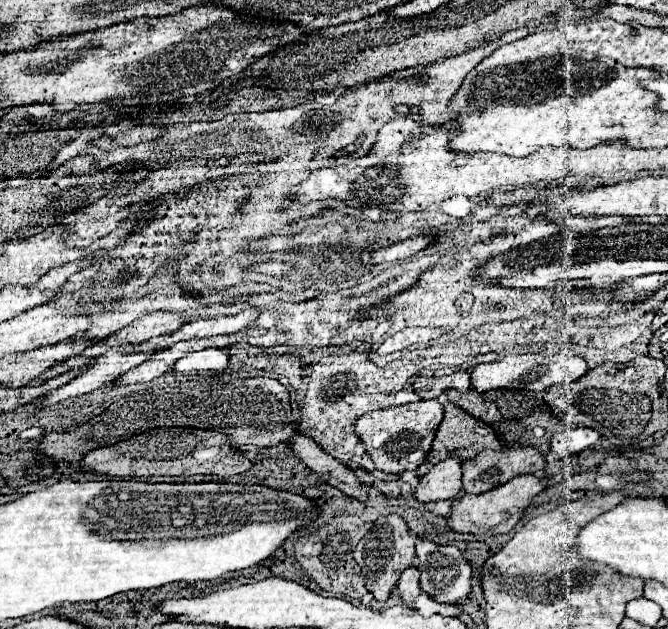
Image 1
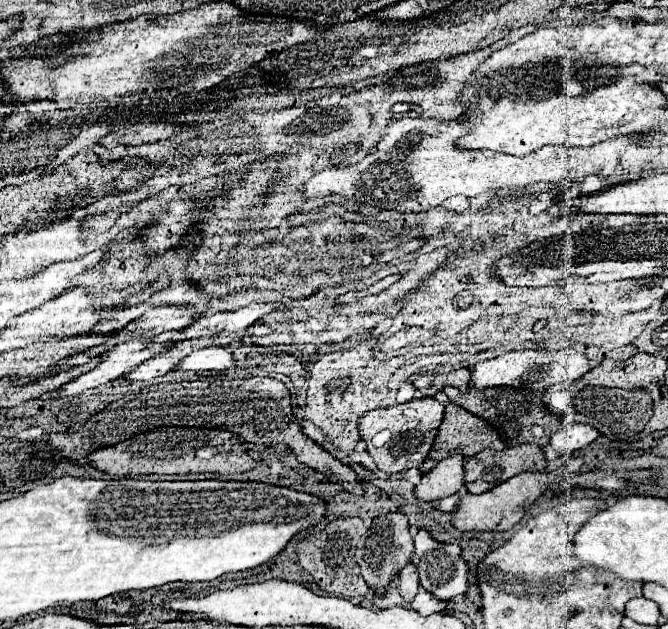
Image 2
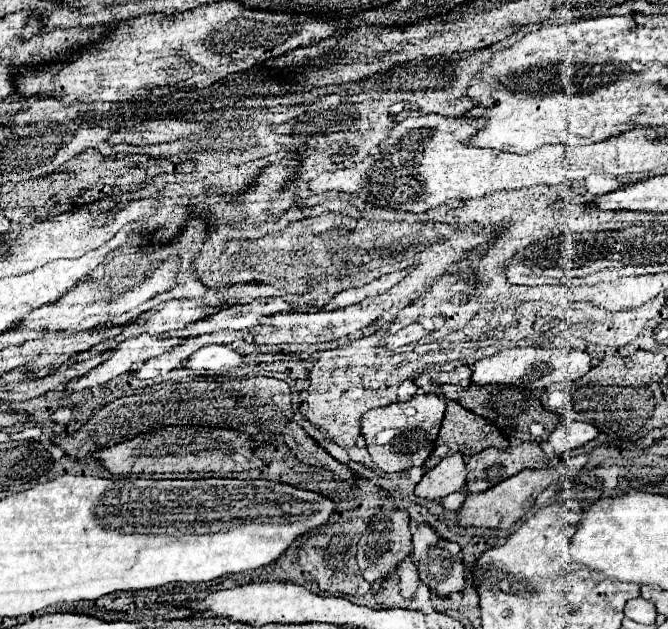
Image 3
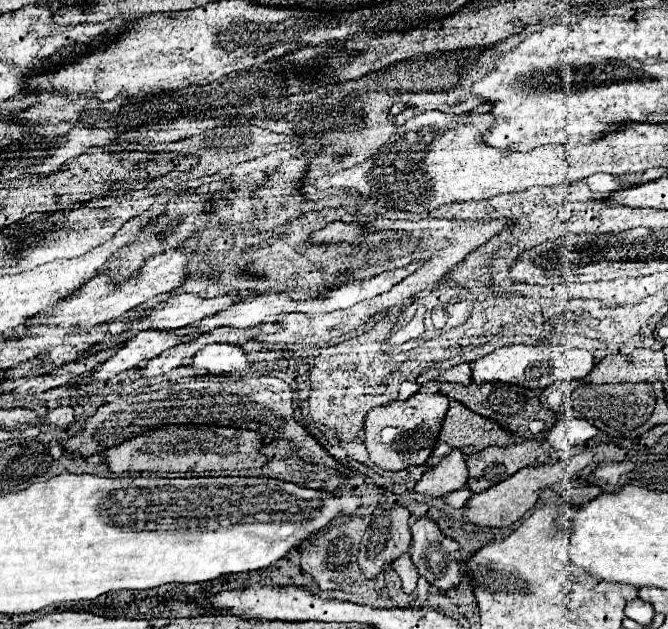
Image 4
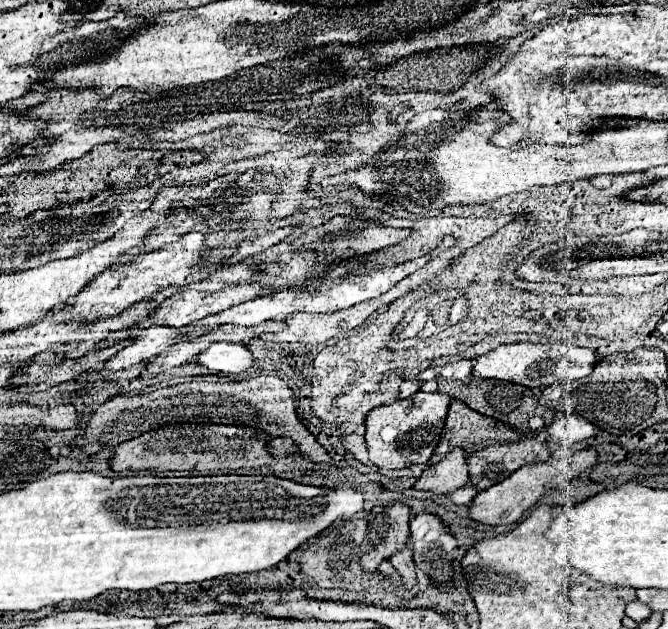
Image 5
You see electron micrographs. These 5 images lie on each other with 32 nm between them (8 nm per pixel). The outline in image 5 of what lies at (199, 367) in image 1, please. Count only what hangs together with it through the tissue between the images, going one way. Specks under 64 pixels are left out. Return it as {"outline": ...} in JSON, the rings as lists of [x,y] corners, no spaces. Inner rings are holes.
{"outline":[[[216,342],[195,359],[212,370],[212,374],[240,374],[254,364],[248,346],[238,342]]]}

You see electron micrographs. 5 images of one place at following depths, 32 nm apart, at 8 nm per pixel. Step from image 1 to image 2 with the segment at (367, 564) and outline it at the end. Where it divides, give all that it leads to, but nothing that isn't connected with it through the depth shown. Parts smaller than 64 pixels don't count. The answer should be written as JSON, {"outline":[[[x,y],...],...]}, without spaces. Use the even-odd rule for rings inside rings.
{"outline":[[[388,512],[372,520],[372,526],[368,528],[368,532],[360,538],[356,546],[354,558],[358,566],[362,568],[364,580],[380,596],[386,592],[386,586],[398,576],[400,568],[412,558],[412,554],[414,554],[414,544],[412,544],[412,536],[408,530],[408,516],[402,512]]]}

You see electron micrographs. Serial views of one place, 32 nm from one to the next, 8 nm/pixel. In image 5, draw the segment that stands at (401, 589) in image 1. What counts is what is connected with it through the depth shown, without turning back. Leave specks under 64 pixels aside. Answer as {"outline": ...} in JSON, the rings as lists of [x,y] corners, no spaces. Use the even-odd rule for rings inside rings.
{"outline":[[[404,544],[404,548],[390,558],[390,562],[400,572],[402,580],[404,580],[404,586],[410,590],[416,584],[416,572],[414,572],[414,560],[412,560],[410,546]]]}

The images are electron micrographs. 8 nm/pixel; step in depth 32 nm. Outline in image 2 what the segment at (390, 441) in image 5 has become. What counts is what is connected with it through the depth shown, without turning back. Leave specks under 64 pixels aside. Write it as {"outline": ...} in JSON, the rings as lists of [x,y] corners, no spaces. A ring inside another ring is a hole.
{"outline":[[[414,398],[404,404],[394,404],[380,410],[370,410],[358,420],[358,430],[366,442],[366,450],[382,472],[404,472],[418,468],[432,450],[434,438],[442,424],[444,404],[436,398]]]}

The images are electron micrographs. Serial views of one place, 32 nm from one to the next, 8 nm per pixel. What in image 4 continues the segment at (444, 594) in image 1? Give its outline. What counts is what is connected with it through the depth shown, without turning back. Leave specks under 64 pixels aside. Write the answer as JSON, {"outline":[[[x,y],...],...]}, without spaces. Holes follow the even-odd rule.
{"outline":[[[422,516],[412,522],[412,542],[410,556],[418,572],[438,590],[448,590],[458,586],[460,572],[452,554],[460,548],[456,540],[444,536],[440,526]]]}

